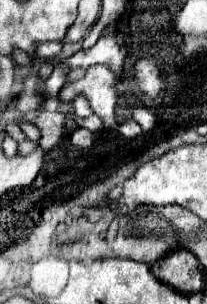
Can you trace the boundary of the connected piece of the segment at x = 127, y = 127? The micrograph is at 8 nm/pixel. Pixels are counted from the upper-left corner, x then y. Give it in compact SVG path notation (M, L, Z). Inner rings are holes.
M104 64L90 66L86 76L76 82L66 82L60 90L60 100L64 104L70 104L76 96L86 96L92 110L104 120L104 128L124 134L124 138L136 138L142 128L134 120L126 120L117 123L114 110L116 108L116 78L112 70Z

